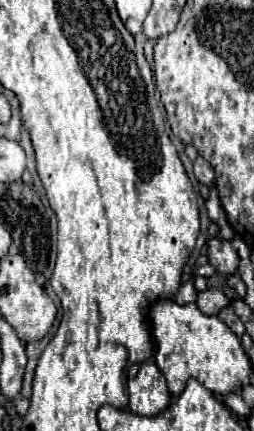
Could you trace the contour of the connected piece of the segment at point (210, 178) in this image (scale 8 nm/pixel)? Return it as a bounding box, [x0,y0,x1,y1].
[194,156,214,188]

